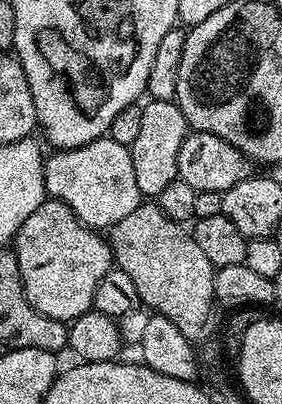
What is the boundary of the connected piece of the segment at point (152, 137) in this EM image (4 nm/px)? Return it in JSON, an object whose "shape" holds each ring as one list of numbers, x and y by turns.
{"shape":[[150,99,141,104,143,114,143,127,135,138,135,142,129,145,131,163,135,166,135,182,139,186,142,197,156,198,163,194,171,182,179,179,179,150,183,147,185,137,191,129,187,118,183,118,183,110,173,100]]}

